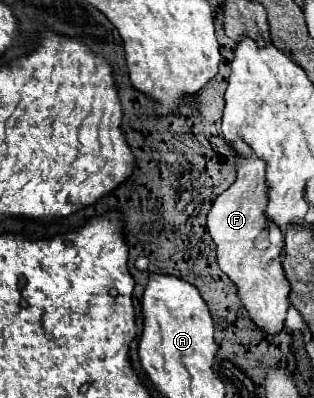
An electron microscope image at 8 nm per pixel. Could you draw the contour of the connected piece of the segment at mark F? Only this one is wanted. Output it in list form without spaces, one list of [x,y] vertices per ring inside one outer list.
[[[237,140],[231,150],[237,158],[237,178],[213,202],[207,228],[217,244],[217,264],[237,286],[237,294],[251,322],[265,334],[279,334],[289,308],[289,282],[285,280],[281,260],[277,260],[283,252],[283,234],[263,216],[267,206],[265,164],[243,140]]]

